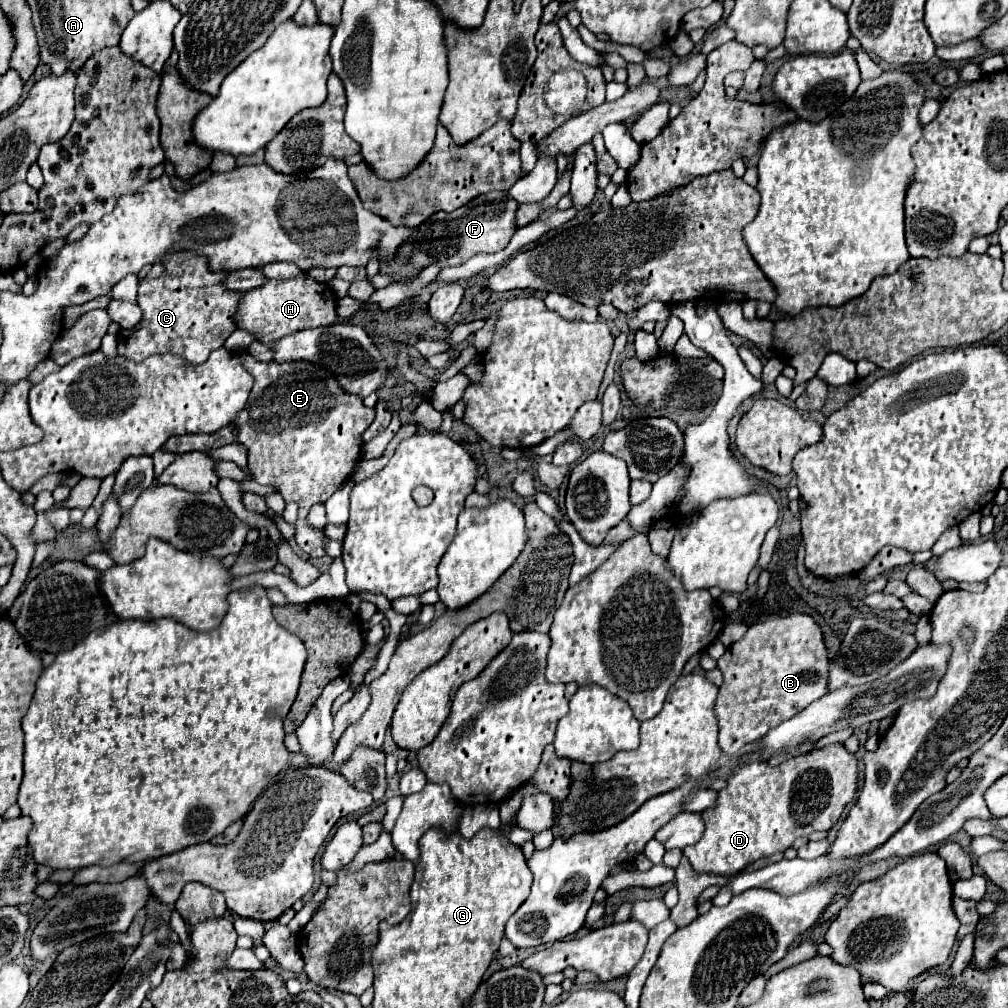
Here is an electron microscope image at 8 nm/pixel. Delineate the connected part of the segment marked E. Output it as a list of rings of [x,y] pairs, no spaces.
[[[249,352],[239,354],[241,364],[255,378],[255,386],[249,394],[247,408],[235,418],[235,424],[221,428],[219,432],[207,436],[205,434],[181,434],[171,436],[163,450],[169,452],[193,452],[193,450],[209,450],[225,444],[243,444],[247,448],[249,468],[255,474],[259,484],[271,484],[283,496],[285,502],[299,504],[299,520],[303,520],[309,508],[317,502],[327,502],[337,488],[341,488],[353,474],[361,458],[361,434],[375,420],[375,408],[365,408],[363,400],[355,396],[347,396],[335,378],[323,368],[315,368],[315,364],[275,364],[275,362],[259,362]]]

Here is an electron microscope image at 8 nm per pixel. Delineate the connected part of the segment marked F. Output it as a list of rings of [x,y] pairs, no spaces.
[[[489,192],[477,196],[475,200],[459,206],[453,212],[435,212],[417,228],[427,228],[427,238],[415,238],[411,242],[411,264],[415,268],[425,268],[431,264],[437,266],[459,266],[471,256],[481,252],[499,252],[509,244],[509,238],[515,232],[515,208],[519,204],[509,198],[507,192]]]

